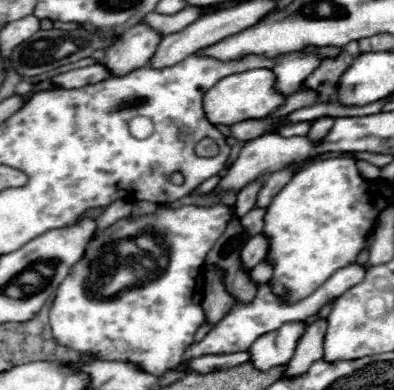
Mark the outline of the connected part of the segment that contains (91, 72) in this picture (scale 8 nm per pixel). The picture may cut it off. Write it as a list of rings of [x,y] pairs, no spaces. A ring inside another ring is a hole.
[[[95,62],[91,66],[79,68],[79,70],[59,74],[59,76],[53,78],[53,82],[59,84],[61,88],[81,88],[81,86],[87,86],[87,84],[97,84],[97,82],[109,78],[109,76],[111,76],[111,72],[107,70],[107,66]]]

